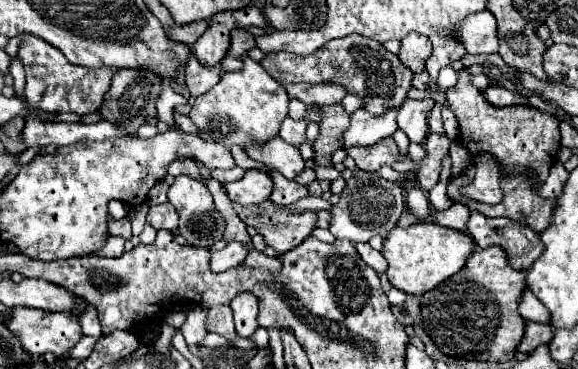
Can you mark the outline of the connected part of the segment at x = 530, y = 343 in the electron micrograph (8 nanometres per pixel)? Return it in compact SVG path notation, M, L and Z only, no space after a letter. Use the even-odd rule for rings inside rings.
M525 321L525 335L517 347L521 353L531 353L535 347L549 343L553 339L553 329L545 323L535 323L535 321Z

